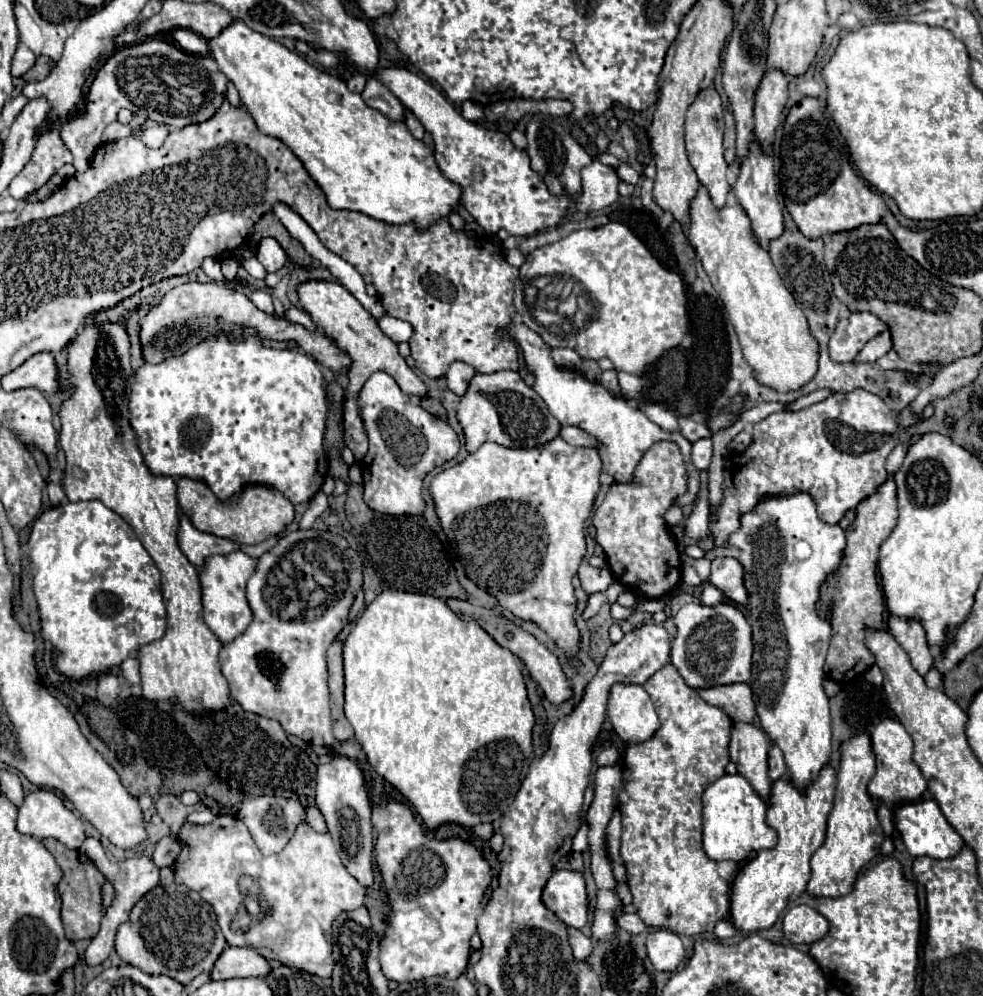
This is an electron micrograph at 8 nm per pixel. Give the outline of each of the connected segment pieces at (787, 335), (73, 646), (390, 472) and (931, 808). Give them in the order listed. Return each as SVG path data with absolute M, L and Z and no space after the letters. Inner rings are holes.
M700 185L690 201L690 225L686 227L686 235L696 249L712 287L726 305L742 353L756 371L756 379L776 391L796 391L806 385L818 369L818 343L810 335L802 309L774 269L770 253L754 243L746 211L742 211L738 203L716 209L706 187Z
M102 501L66 503L44 511L32 527L28 557L42 621L42 635L60 651L56 659L60 673L72 679L86 679L94 673L104 673L110 667L118 667L142 645L164 635L166 605L162 591L158 591L158 567L138 541L134 529Z
M384 371L374 373L358 393L358 409L368 433L370 449L360 461L364 501L370 509L386 515L422 515L422 479L436 467L452 461L460 439L454 429L424 411Z
M934 799L898 805L894 809L894 825L900 831L906 849L914 857L928 855L932 859L948 859L948 857L954 857L964 847L964 839L946 821L946 817L942 815L942 811L940 811L940 807L938 807L938 803Z

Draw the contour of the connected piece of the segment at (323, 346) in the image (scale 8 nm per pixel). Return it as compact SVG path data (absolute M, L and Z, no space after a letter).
M184 283L170 293L164 295L160 305L156 305L140 323L140 341L144 349L144 359L148 363L160 363L172 355L180 355L194 347L198 341L216 335L218 331L232 331L240 335L242 327L254 327L262 339L276 341L296 341L310 357L314 357L320 365L328 367L332 373L348 373L350 357L342 351L324 331L310 333L298 323L290 323L286 319L276 319L264 311L260 311L244 293L220 285L220 283Z

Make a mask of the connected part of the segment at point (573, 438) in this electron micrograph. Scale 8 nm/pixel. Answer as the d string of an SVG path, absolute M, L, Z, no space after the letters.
M562 427L560 437L564 441L568 441L570 445L578 445L578 447L598 447L598 439L594 439L592 435L588 435L586 431L578 429L578 427Z

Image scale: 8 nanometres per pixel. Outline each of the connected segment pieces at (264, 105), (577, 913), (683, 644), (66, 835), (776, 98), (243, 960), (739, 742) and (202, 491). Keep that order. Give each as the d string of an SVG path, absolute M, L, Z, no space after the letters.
M234 19L230 27L222 29L214 39L208 39L208 49L216 59L220 73L224 73L238 89L242 105L248 109L258 129L264 135L280 139L294 151L312 179L326 193L332 209L358 211L394 225L414 221L422 229L454 211L454 205L460 201L460 187L440 173L434 153L422 141L414 139L404 123L390 121L380 111L368 107L364 99L358 93L352 93L342 79L316 69L292 49L250 29L240 19Z
M556 871L546 883L542 901L552 909L566 925L582 929L586 925L588 895L582 871Z
M730 603L716 607L706 605L684 605L676 615L676 639L672 643L672 665L692 687L714 687L726 683L746 683L752 667L752 627L742 611Z
M36 791L26 795L18 809L18 831L34 839L58 839L68 849L78 849L86 839L84 823L66 809L54 791Z
M766 69L754 95L754 131L756 137L770 147L776 127L784 121L784 105L788 99L788 79L780 69Z
M226 947L210 971L210 979L264 977L270 971L268 961L252 949Z
M734 723L730 741L730 759L736 763L738 773L750 779L750 785L762 795L764 801L770 799L772 781L768 777L768 751L772 743L766 733L750 723Z
M182 477L178 479L178 507L196 529L250 545L282 533L294 521L294 505L280 491L264 485L250 485L238 499L220 501L204 481Z

